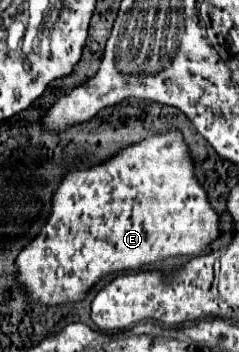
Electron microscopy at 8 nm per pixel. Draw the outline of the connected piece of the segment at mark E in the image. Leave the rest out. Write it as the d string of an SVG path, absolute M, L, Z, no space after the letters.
M178 130L154 134L152 138L122 150L110 162L90 170L74 170L64 176L52 198L52 214L40 236L16 258L18 282L36 304L76 302L106 274L156 264L170 256L198 256L220 236L218 216L204 188L196 182L194 164Z

